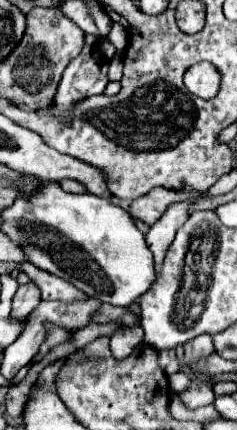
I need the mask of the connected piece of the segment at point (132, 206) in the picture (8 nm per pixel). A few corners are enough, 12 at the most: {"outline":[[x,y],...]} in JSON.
{"outline":[[156,187],[138,199],[110,201],[154,225],[168,205],[198,197]]}

